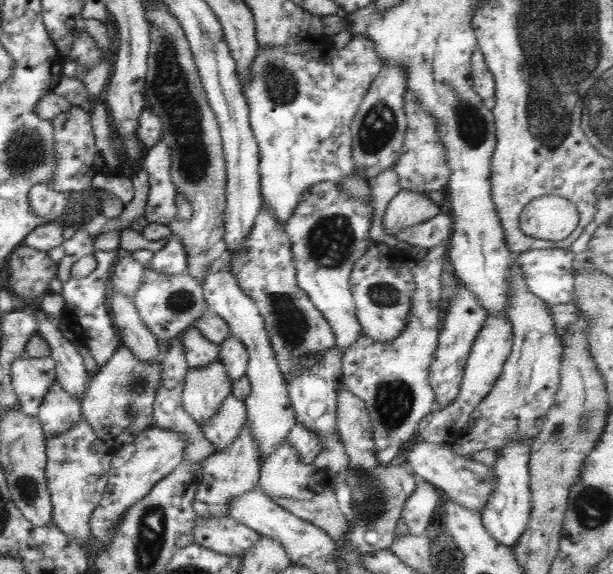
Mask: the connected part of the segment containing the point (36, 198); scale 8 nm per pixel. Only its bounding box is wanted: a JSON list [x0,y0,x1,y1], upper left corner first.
[28,184,69,222]

